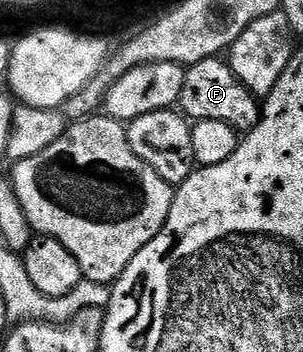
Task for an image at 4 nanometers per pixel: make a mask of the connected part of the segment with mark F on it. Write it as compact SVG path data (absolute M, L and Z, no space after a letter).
M219 57L204 59L185 71L185 91L180 100L181 105L185 106L185 115L191 121L220 121L238 132L247 132L262 115L259 101L237 78L231 65L222 60Z

